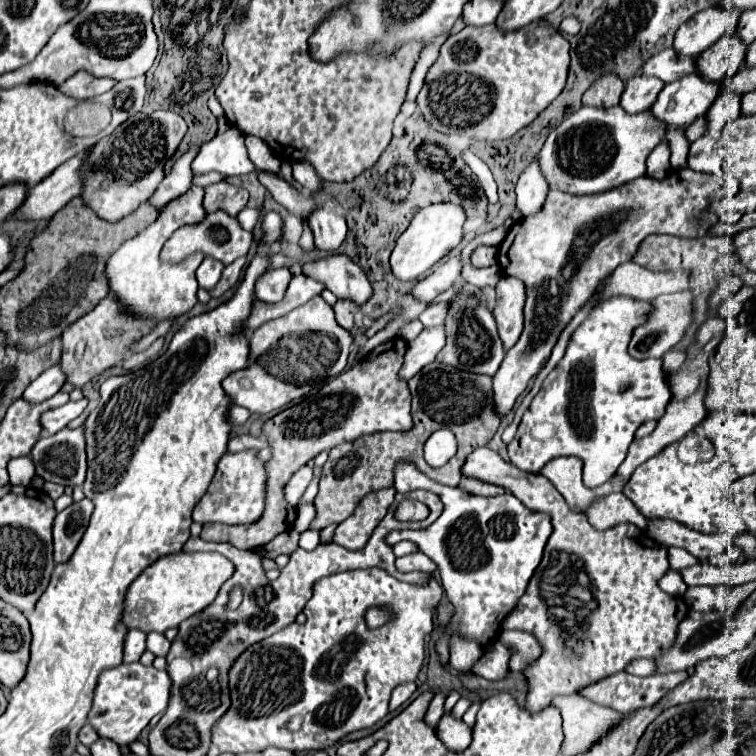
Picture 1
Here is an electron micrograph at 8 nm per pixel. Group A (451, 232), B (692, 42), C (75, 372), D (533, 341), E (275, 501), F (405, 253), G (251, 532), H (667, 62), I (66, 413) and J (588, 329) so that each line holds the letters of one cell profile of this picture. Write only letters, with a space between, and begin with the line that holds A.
A F
B
C
D
E G
H
I
J

